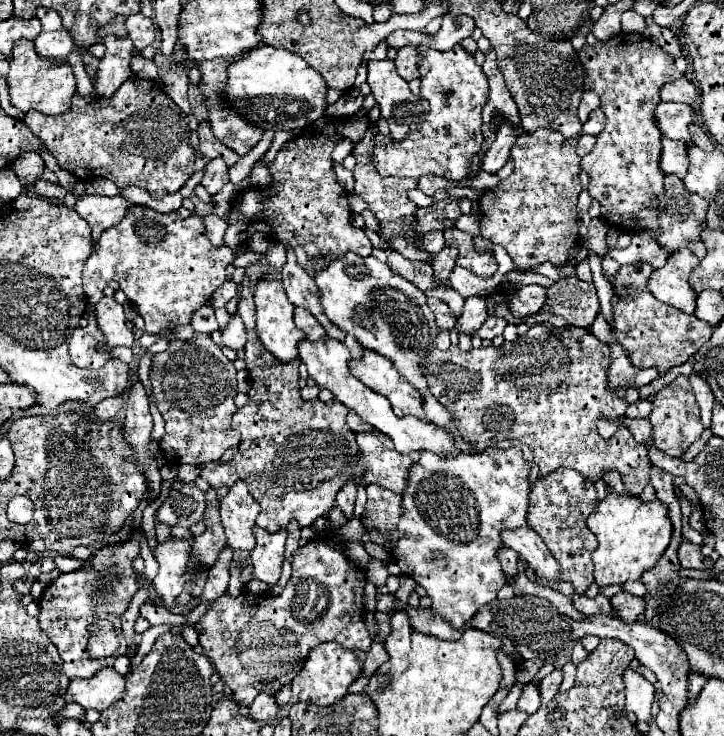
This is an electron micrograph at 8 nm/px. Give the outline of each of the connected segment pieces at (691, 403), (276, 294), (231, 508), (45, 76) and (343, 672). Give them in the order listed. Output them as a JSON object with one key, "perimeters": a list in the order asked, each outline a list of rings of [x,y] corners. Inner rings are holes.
{"perimeters":[[[[678,376],[678,380],[674,380],[670,386],[666,386],[656,394],[652,402],[650,422],[654,430],[654,446],[672,458],[682,458],[688,446],[702,436],[704,426],[700,422],[700,408],[696,404],[692,386],[686,376]]],[[[260,280],[258,288],[254,292],[254,302],[256,302],[256,330],[258,336],[262,340],[262,344],[266,346],[266,350],[276,356],[280,362],[292,362],[298,356],[298,342],[304,340],[306,336],[302,334],[302,330],[296,328],[294,320],[292,320],[292,302],[288,300],[284,286],[280,280]]],[[[236,482],[228,496],[220,500],[220,516],[222,526],[226,530],[228,546],[234,550],[254,550],[256,538],[252,534],[252,526],[256,516],[260,514],[258,502],[248,494],[244,482]]],[[[24,38],[14,44],[12,62],[8,72],[8,92],[10,102],[22,112],[38,110],[44,114],[64,114],[70,108],[72,96],[76,92],[76,80],[68,64],[56,64],[56,60],[46,60],[36,54],[33,41]]],[[[326,642],[316,646],[308,656],[308,660],[304,662],[304,668],[292,682],[292,694],[304,702],[312,702],[318,706],[332,706],[348,694],[348,686],[360,676],[360,672],[362,662],[356,658],[354,652],[338,646],[336,642]]]]}

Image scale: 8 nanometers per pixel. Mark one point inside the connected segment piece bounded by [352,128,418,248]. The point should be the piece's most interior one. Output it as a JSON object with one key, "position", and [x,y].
{"position":[388,198]}

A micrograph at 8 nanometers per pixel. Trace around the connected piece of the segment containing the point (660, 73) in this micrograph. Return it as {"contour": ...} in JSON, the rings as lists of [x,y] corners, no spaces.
{"contour":[[[622,32],[622,34],[612,36],[612,38],[606,40],[606,42],[598,40],[594,46],[588,46],[588,44],[586,44],[578,54],[580,54],[582,66],[584,66],[584,70],[586,70],[584,86],[590,88],[590,90],[594,90],[594,92],[600,96],[600,108],[602,108],[604,114],[606,114],[606,126],[604,126],[604,130],[596,136],[596,146],[594,146],[592,152],[588,152],[588,154],[582,158],[582,162],[580,162],[582,170],[590,176],[588,192],[590,192],[592,198],[596,198],[596,200],[600,202],[600,206],[602,206],[602,220],[604,220],[606,224],[610,224],[610,226],[614,226],[614,228],[618,228],[618,230],[624,230],[624,232],[636,232],[636,230],[658,230],[660,222],[658,222],[658,210],[656,210],[656,206],[654,206],[654,200],[656,200],[656,196],[664,194],[664,172],[660,170],[660,142],[662,142],[662,132],[660,132],[660,128],[656,126],[654,110],[656,110],[656,106],[660,104],[660,86],[664,86],[664,84],[668,84],[668,82],[674,82],[674,80],[682,78],[684,74],[681,74],[677,70],[676,66],[674,66],[674,58],[672,58],[668,52],[664,52],[658,44],[654,44],[652,40],[644,38],[642,34],[624,34],[624,32]]]}

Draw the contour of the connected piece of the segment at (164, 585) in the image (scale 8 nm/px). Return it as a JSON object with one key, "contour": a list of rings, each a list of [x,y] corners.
{"contour":[[[168,538],[164,544],[158,544],[154,548],[154,558],[160,564],[158,576],[154,578],[154,588],[162,596],[162,606],[168,610],[178,604],[178,594],[184,590],[192,542],[194,540]]]}

